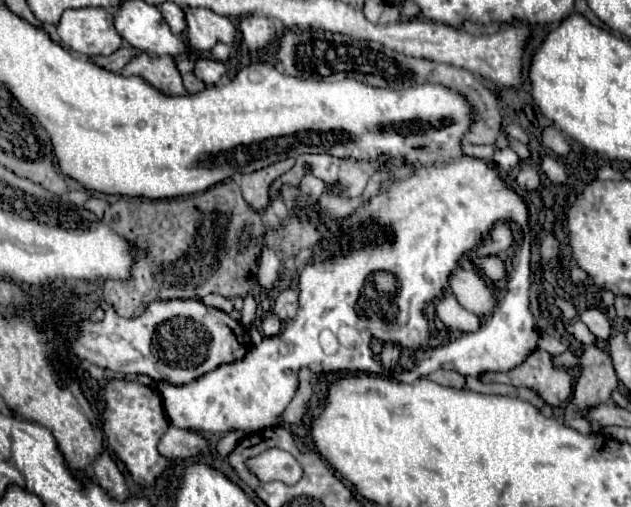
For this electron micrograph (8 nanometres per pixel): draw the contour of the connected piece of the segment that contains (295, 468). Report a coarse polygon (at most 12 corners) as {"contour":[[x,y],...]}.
{"contour":[[255,458],[249,468],[261,482],[297,484],[295,458]]}

